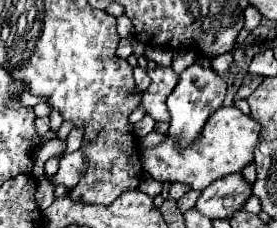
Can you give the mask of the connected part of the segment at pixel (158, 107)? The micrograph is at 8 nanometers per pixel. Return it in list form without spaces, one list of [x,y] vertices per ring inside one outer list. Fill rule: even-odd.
[[[149,61],[149,77],[151,77],[151,85],[145,91],[141,105],[145,107],[145,111],[155,119],[155,121],[171,121],[169,111],[167,111],[167,97],[171,95],[171,91],[175,89],[175,85],[179,83],[179,75],[171,69],[171,67],[163,67],[157,65],[153,61]]]

